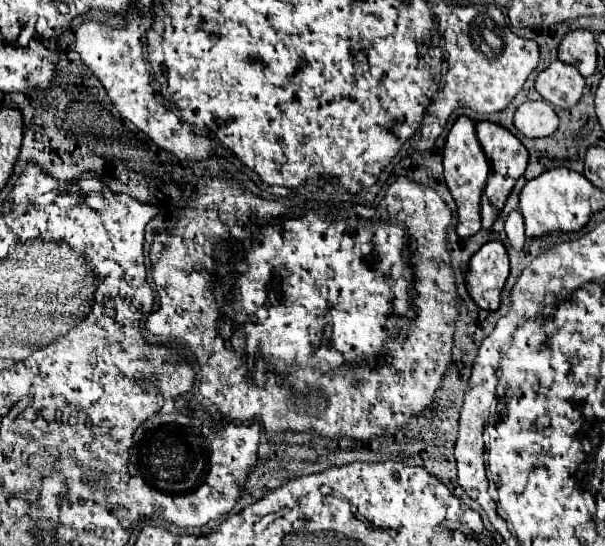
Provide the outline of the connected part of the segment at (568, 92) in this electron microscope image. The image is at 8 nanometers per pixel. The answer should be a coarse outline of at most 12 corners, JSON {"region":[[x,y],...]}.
{"region":[[560,60],[536,78],[540,96],[560,108],[580,100],[586,80]]}

